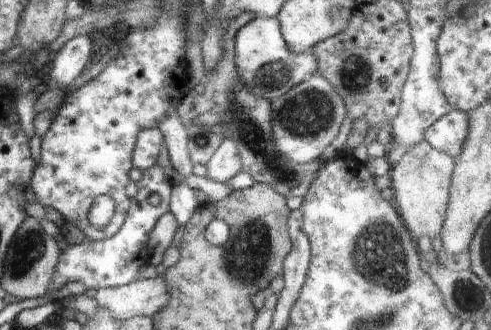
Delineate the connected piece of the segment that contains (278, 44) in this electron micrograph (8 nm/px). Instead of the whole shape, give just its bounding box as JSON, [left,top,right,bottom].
[235,16,318,102]

